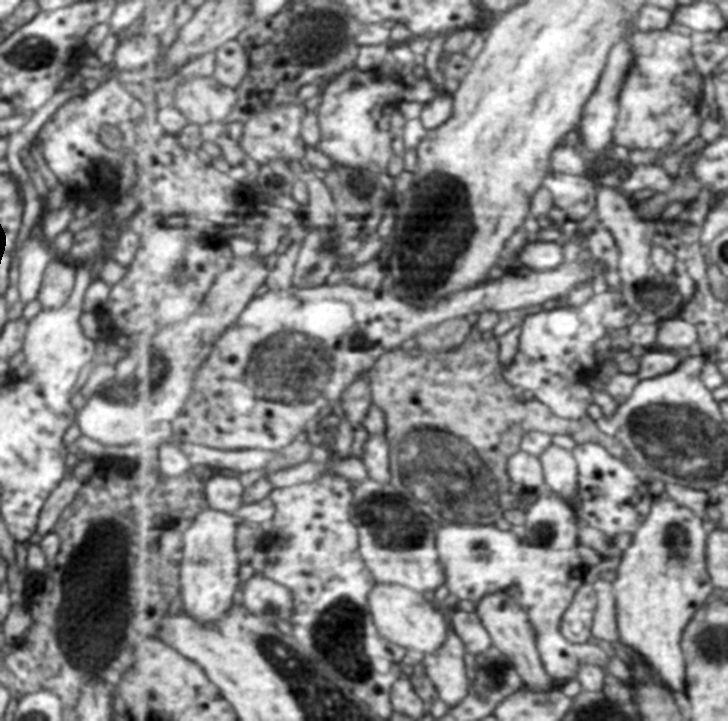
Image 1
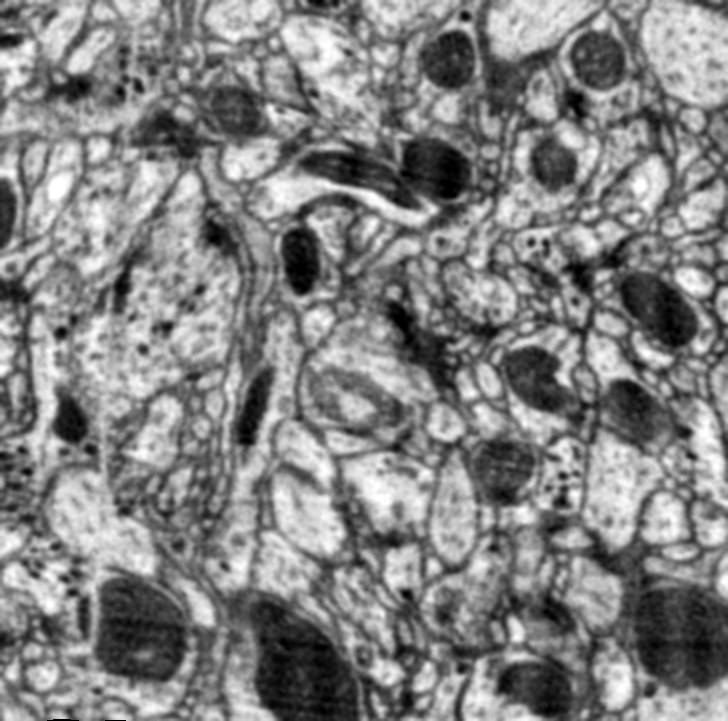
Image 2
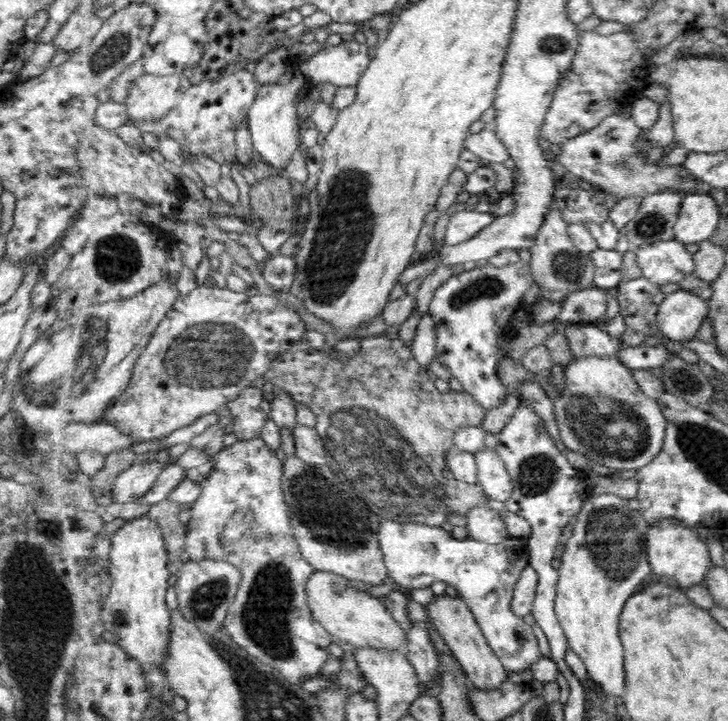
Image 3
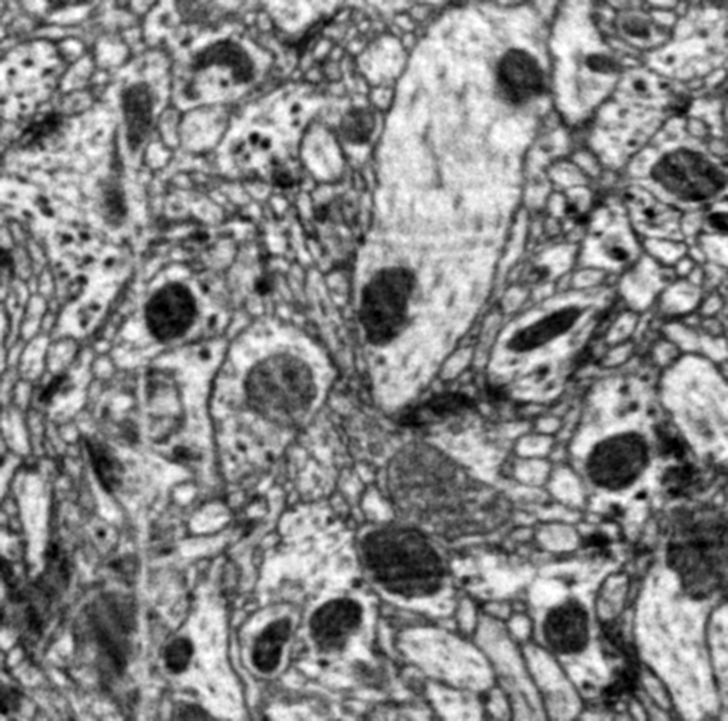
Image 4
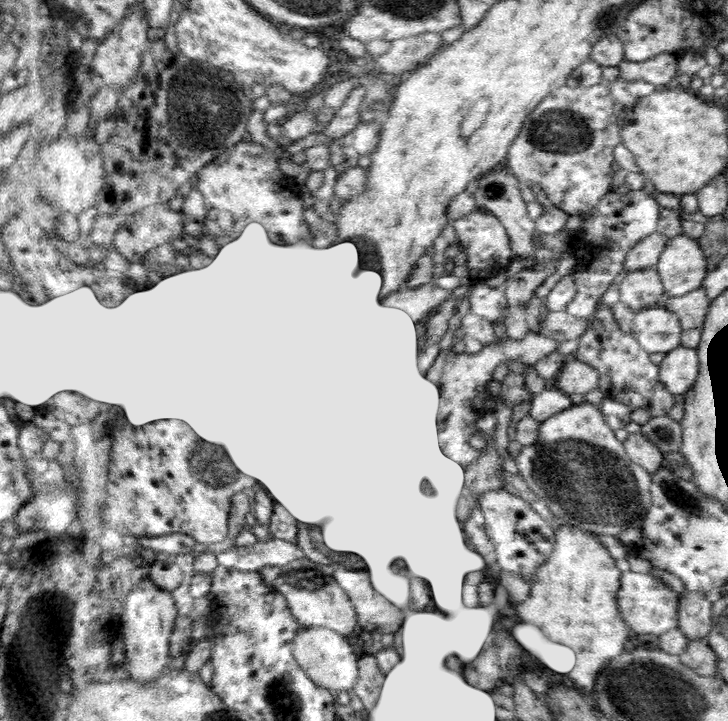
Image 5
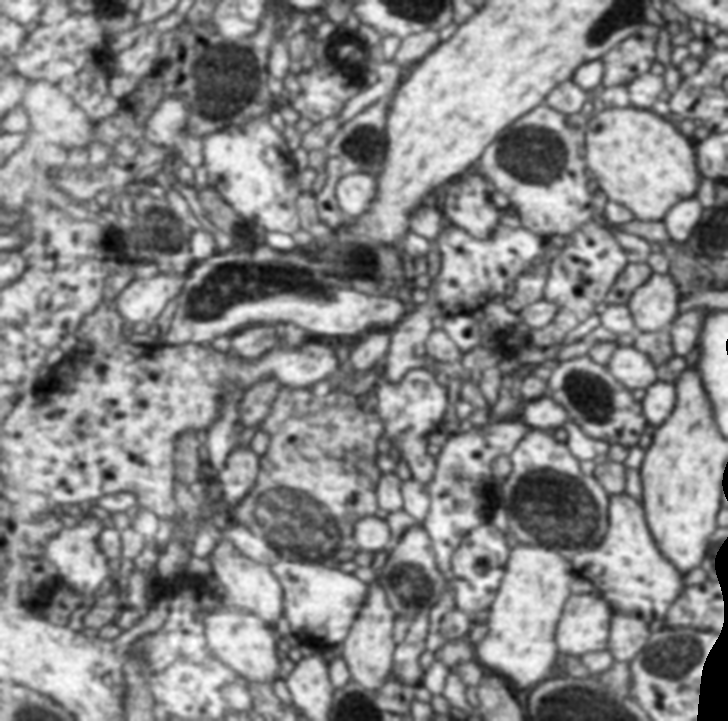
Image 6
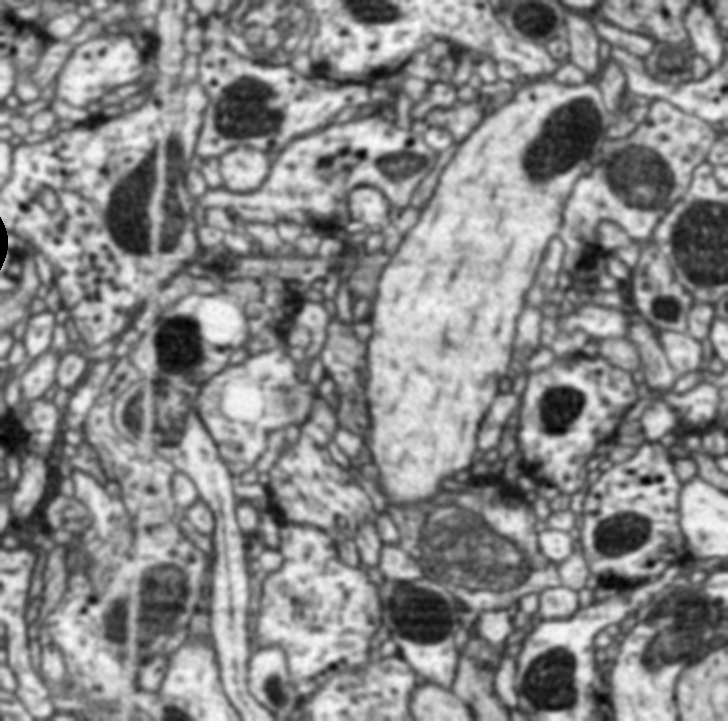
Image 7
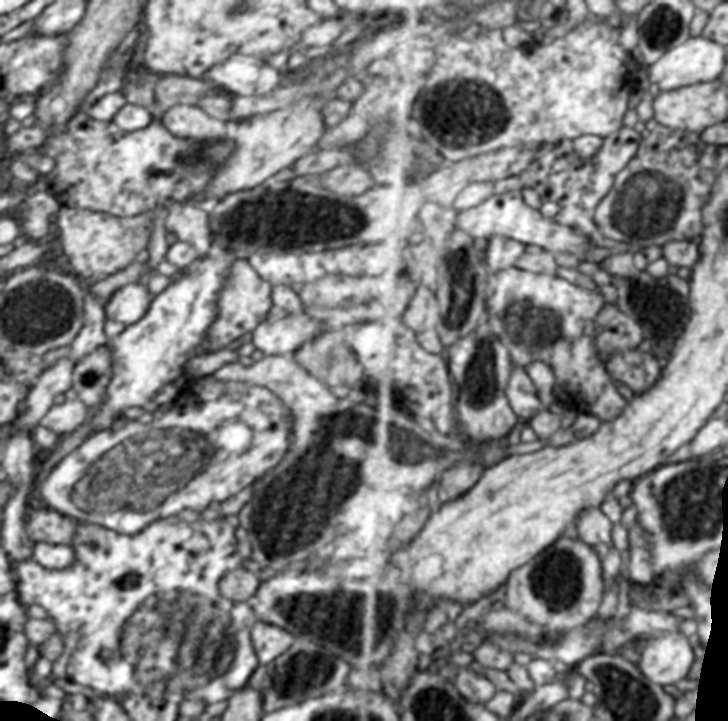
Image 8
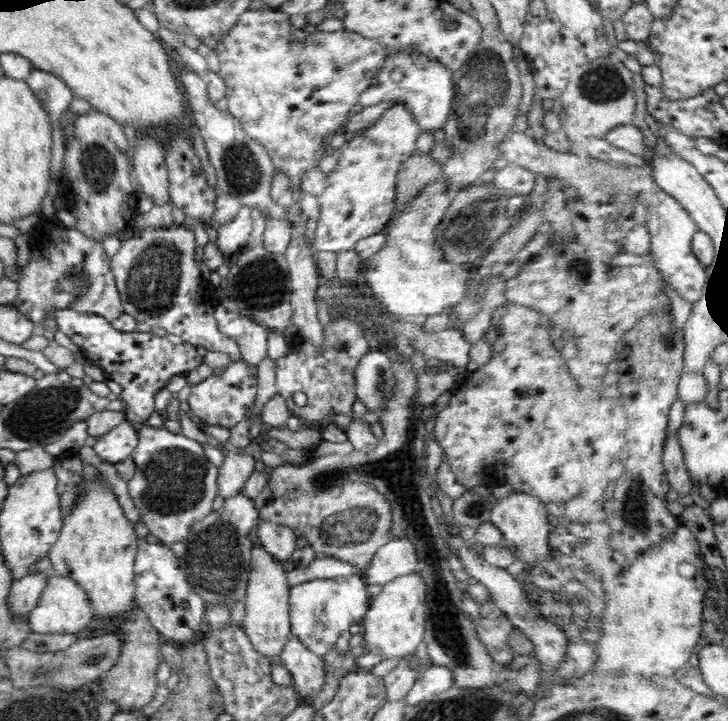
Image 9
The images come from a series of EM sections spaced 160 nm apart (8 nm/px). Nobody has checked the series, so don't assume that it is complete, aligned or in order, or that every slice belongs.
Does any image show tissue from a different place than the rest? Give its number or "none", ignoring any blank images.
8

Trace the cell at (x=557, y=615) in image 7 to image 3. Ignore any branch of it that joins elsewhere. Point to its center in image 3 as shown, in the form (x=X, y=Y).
(x=486, y=525)

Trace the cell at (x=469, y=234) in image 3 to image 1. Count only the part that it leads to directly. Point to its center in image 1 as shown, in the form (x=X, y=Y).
(x=539, y=255)

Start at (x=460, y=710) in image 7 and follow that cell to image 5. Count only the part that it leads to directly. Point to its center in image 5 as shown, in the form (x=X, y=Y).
(x=330, y=660)

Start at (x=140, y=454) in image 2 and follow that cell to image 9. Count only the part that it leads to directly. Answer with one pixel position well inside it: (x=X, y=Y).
(x=522, y=520)

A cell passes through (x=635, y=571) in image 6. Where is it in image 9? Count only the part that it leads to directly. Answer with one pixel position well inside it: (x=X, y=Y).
(x=27, y=521)

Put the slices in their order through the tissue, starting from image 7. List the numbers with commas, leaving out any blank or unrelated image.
7, 4, 3, 1, 5, 6, 2, 9

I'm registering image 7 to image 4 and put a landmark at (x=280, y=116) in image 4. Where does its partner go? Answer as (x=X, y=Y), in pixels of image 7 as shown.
(x=319, y=159)

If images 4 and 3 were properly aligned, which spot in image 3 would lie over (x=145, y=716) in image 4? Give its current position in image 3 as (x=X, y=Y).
(x=86, y=673)

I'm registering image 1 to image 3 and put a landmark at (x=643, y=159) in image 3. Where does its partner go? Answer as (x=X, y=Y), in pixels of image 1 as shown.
(x=716, y=173)

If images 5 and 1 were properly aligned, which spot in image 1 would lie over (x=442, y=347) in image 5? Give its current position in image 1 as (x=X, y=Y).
(x=536, y=303)

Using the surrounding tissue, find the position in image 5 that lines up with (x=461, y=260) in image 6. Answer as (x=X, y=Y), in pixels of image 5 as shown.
(x=485, y=236)

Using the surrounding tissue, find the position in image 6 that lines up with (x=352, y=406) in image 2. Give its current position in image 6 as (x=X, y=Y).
(x=277, y=522)

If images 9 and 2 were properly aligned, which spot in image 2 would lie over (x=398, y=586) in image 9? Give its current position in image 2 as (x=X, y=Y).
(x=288, y=467)

